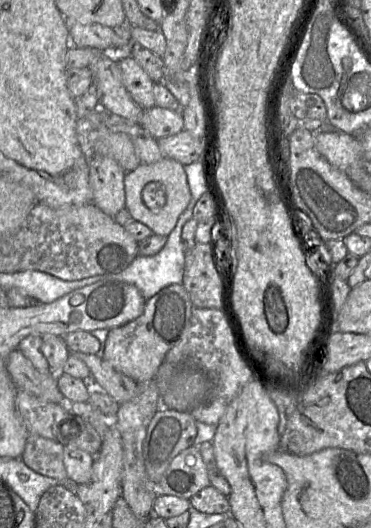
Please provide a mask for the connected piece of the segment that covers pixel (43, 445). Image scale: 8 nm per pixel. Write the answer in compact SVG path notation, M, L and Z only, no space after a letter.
M38 435L28 437L21 460L33 471L61 482L75 493L76 482L68 478L63 462L64 446Z

